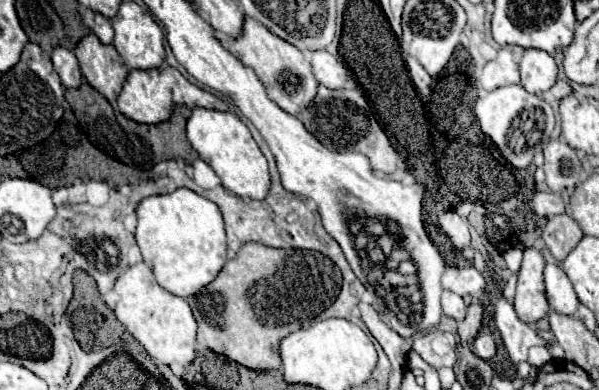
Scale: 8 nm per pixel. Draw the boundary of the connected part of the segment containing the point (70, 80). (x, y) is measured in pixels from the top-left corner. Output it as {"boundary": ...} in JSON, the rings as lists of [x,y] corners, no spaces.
{"boundary":[[[56,47],[54,53],[52,53],[52,63],[54,63],[54,69],[60,75],[62,85],[66,89],[70,89],[70,87],[78,89],[80,87],[82,73],[80,73],[80,67],[78,67],[78,59],[72,51],[68,51],[64,47]]]}

